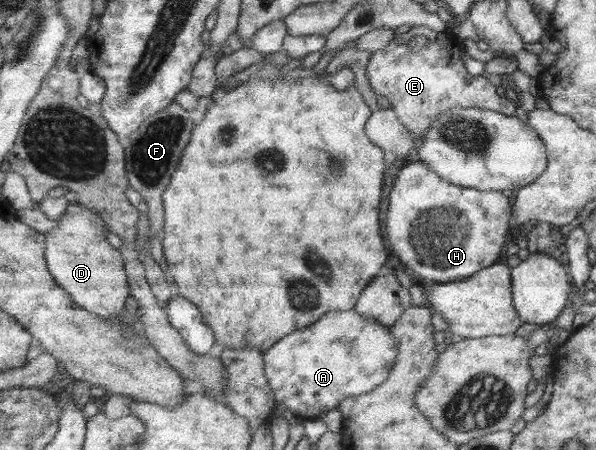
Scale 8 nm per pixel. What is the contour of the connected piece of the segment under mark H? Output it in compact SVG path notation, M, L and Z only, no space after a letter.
M409 162L400 167L401 172L398 173L395 179L395 186L389 194L389 210L387 210L387 234L389 234L389 242L391 242L391 248L393 252L399 256L399 260L412 271L415 276L419 276L421 280L419 282L422 285L431 285L432 283L448 283L451 281L456 281L457 279L464 279L479 270L491 266L497 257L501 255L501 250L505 246L509 232L509 222L512 220L512 198L507 198L503 195L502 191L490 191L490 190L477 190L471 189L469 187L463 186L453 186L449 182L445 182L445 178L437 176L433 170L425 164L425 162Z

